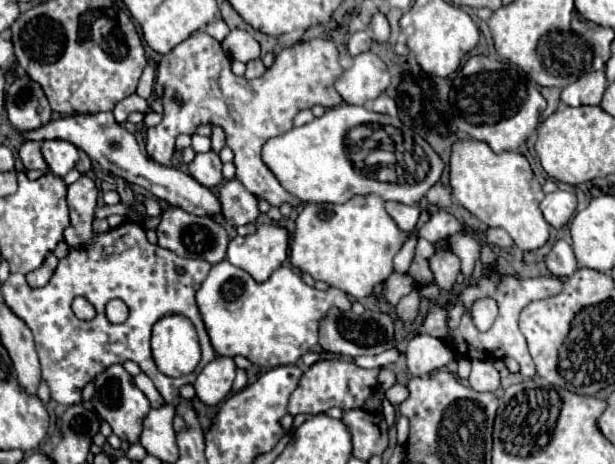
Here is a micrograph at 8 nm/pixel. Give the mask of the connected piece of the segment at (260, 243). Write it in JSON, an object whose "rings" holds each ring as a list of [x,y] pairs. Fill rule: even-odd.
{"rings":[[[264,224],[252,236],[236,236],[230,240],[226,258],[236,268],[246,270],[256,282],[264,282],[288,258],[288,240],[290,234],[284,228]]]}

